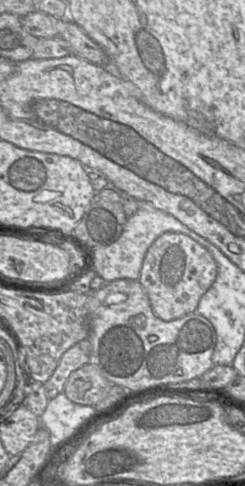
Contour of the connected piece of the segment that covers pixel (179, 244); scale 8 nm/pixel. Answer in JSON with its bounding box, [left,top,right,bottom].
[138,232,217,321]

